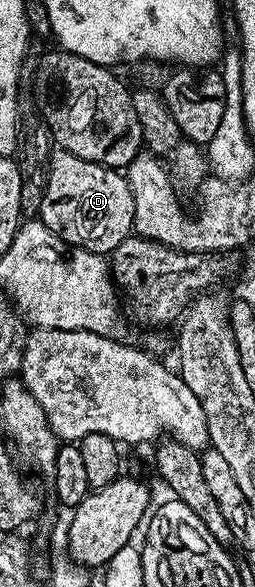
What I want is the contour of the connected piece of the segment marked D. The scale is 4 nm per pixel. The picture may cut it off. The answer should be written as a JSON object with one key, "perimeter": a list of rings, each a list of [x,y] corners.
{"perimeter":[[[60,148],[54,149],[50,153],[49,175],[45,181],[39,221],[47,228],[51,228],[51,232],[55,236],[59,236],[72,246],[109,256],[124,238],[130,237],[134,233],[134,216],[135,200],[131,196],[128,177],[120,169],[100,166]]]}

